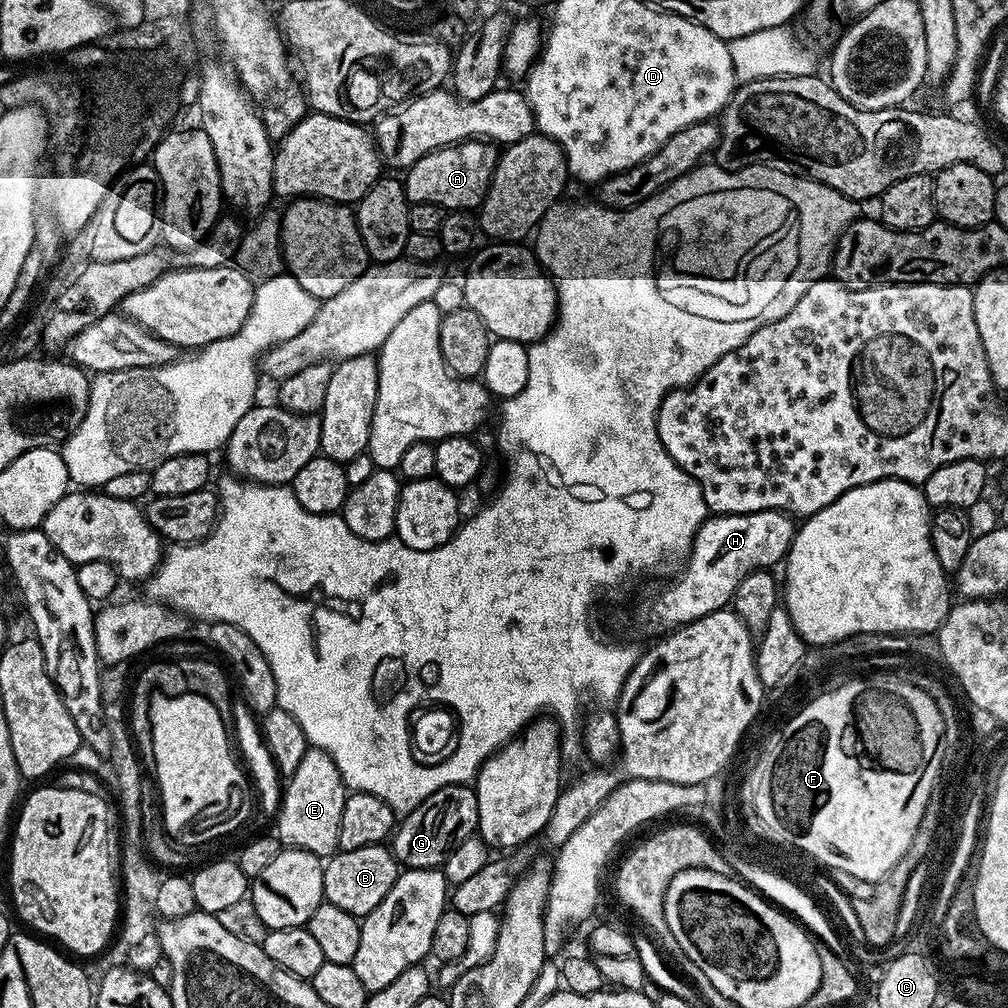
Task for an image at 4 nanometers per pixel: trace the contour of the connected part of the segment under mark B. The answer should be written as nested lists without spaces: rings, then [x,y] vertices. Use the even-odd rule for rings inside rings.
[[[384,844],[358,846],[358,850],[337,851],[323,861],[323,866],[324,900],[358,918],[371,914],[374,906],[378,906],[378,902],[382,902],[382,898],[390,894],[390,886],[394,886],[402,871],[391,847]]]

